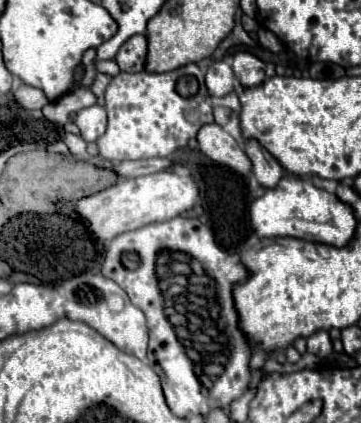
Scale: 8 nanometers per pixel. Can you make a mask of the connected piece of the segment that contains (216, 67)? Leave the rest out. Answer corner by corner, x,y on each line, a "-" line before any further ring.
214,61
206,71
206,87
214,97
224,97
234,89
232,67
224,61

